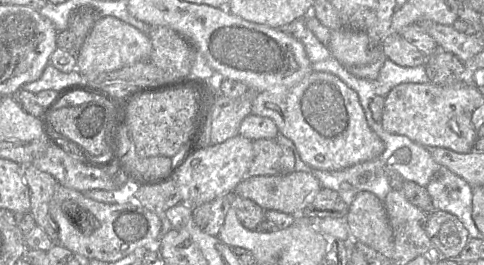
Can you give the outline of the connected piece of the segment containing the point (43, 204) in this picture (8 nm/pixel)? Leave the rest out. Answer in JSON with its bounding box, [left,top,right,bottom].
[24,164,58,243]

